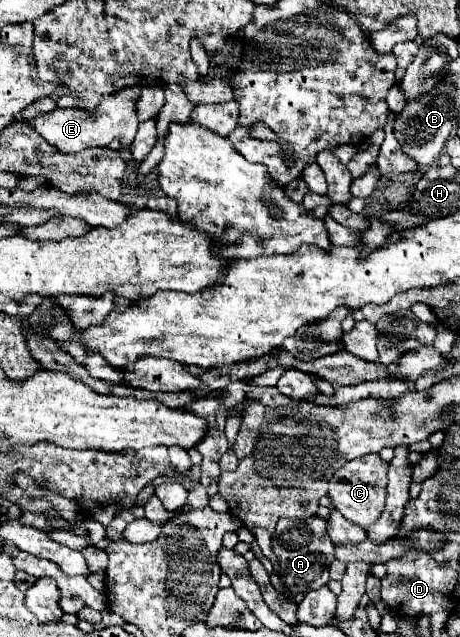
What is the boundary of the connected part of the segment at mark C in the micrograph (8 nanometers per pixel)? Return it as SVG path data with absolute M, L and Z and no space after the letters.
M370 453L364 457L358 457L354 461L348 461L342 469L338 469L330 479L330 499L336 511L340 511L348 521L358 523L366 529L366 525L374 523L374 517L382 511L384 497L386 497L386 471L388 463L380 459L378 453Z

